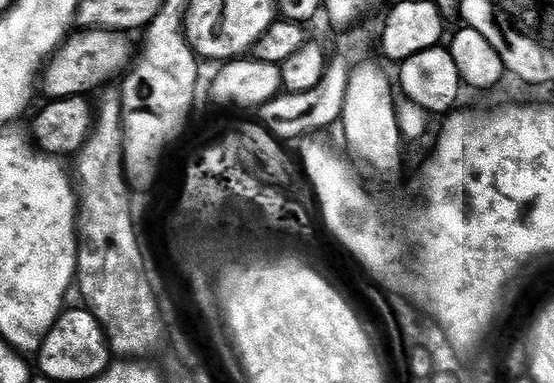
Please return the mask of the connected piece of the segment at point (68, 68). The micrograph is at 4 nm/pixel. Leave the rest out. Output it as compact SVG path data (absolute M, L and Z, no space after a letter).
M77 30L61 44L50 61L42 79L42 87L49 91L52 99L68 99L71 95L87 96L88 91L108 83L116 73L125 70L131 62L130 47L123 34L117 31Z

